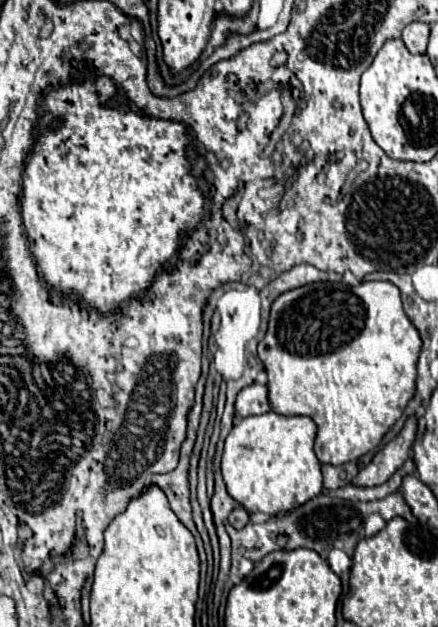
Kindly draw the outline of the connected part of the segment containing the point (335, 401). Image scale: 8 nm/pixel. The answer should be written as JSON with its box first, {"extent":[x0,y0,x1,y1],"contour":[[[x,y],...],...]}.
{"extent":[258,282,422,466],"contour":[[[318,282],[318,284],[308,284],[308,286],[288,290],[272,302],[270,324],[268,324],[268,332],[266,332],[264,340],[258,344],[258,358],[262,360],[264,370],[268,374],[270,408],[282,416],[302,414],[302,416],[312,418],[318,426],[316,444],[314,444],[314,452],[316,452],[318,460],[322,464],[342,466],[350,460],[358,460],[360,456],[364,456],[366,452],[376,448],[380,444],[382,436],[388,432],[388,428],[402,416],[402,410],[406,408],[408,400],[414,396],[414,390],[416,390],[414,380],[416,380],[416,360],[418,360],[420,348],[422,348],[422,340],[418,336],[418,330],[412,326],[412,322],[404,314],[402,302],[400,302],[400,292],[392,282],[360,282],[358,286],[348,286],[344,282]]]}

